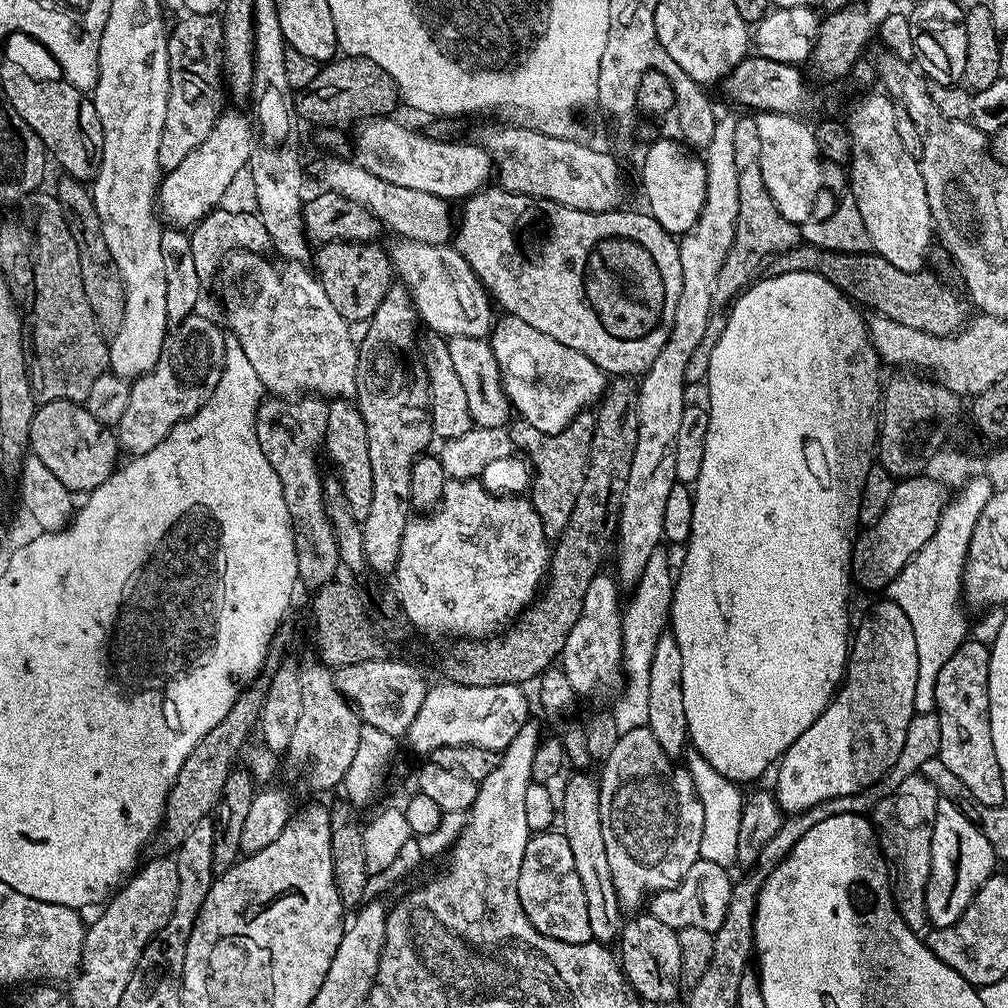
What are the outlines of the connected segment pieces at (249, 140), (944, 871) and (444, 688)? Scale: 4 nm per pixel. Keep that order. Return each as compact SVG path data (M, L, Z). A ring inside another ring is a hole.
M231 110L225 111L216 119L214 130L210 130L210 138L198 146L191 154L186 154L183 162L178 162L178 166L167 169L166 175L161 179L158 189L158 212L169 225L175 226L181 230L191 229L206 213L211 212L213 208L221 203L220 200L228 192L228 187L236 180L236 175L247 169L248 160L252 156L254 147L254 124L251 119L239 116Z
M940 799L934 822L934 838L930 846L930 878L926 882L926 914L932 928L945 928L970 906L974 894L997 871L998 861L990 842L954 806L954 802Z
M451 682L436 684L427 689L422 698L422 706L414 722L410 722L410 730L406 733L406 741L416 752L431 754L442 746L482 746L486 750L503 752L510 742L514 742L514 734L529 723L528 700L524 697L525 689L519 684L491 684L490 686L462 686Z

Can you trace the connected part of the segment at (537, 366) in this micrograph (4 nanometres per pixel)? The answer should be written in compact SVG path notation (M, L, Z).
M507 314L501 317L495 321L490 343L515 415L546 434L566 430L578 413L591 409L604 395L606 374L586 354L578 354L578 350L570 350L570 346L562 346L562 342L550 338L550 334L534 330L530 322Z

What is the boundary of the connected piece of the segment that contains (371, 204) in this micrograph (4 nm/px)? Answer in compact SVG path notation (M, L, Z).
M332 158L320 168L320 180L325 189L330 192L337 192L348 196L354 202L368 209L385 229L393 228L397 237L405 240L417 240L420 244L448 244L454 232L454 212L451 212L449 201L438 198L434 194L426 194L426 190L410 190L410 186L394 186L394 182L382 182L382 178L374 178L366 169L351 159Z

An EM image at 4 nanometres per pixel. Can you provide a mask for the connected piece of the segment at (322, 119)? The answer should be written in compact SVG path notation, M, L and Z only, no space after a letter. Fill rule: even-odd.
M344 56L325 63L310 86L299 89L296 113L305 125L344 126L351 120L367 122L373 118L393 115L396 103L401 103L400 92L394 78L374 62L361 56Z

